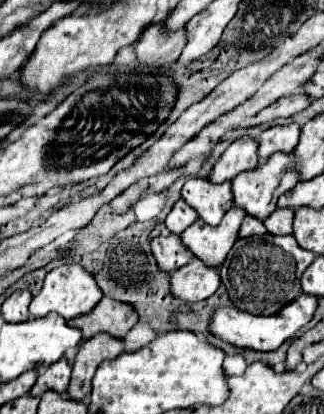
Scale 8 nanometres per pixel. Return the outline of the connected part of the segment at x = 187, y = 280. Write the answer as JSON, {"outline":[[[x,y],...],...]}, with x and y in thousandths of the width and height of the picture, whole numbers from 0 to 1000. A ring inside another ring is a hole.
{"outline":[[[599,621],[580,640],[531,659],[531,713],[568,727],[623,727],[648,717],[679,688],[679,645],[642,645],[623,626]]]}

